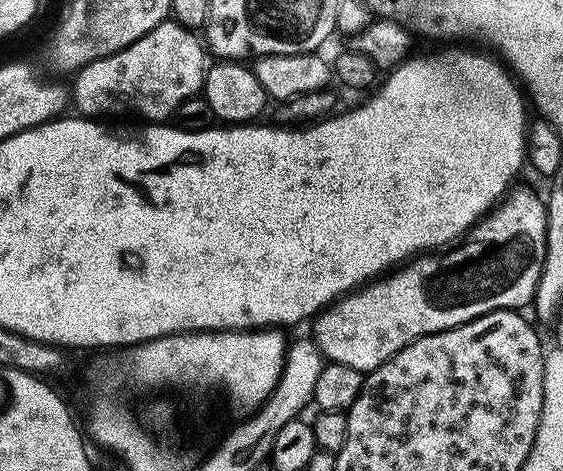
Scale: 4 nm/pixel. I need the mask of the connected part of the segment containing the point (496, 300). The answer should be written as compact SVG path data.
M512 189L506 201L496 206L466 238L442 256L420 257L328 306L314 319L313 341L328 363L344 365L364 376L369 375L417 340L456 330L458 326L476 322L478 318L498 310L522 311L523 306L530 307L541 284L546 259L547 202L531 190Z

